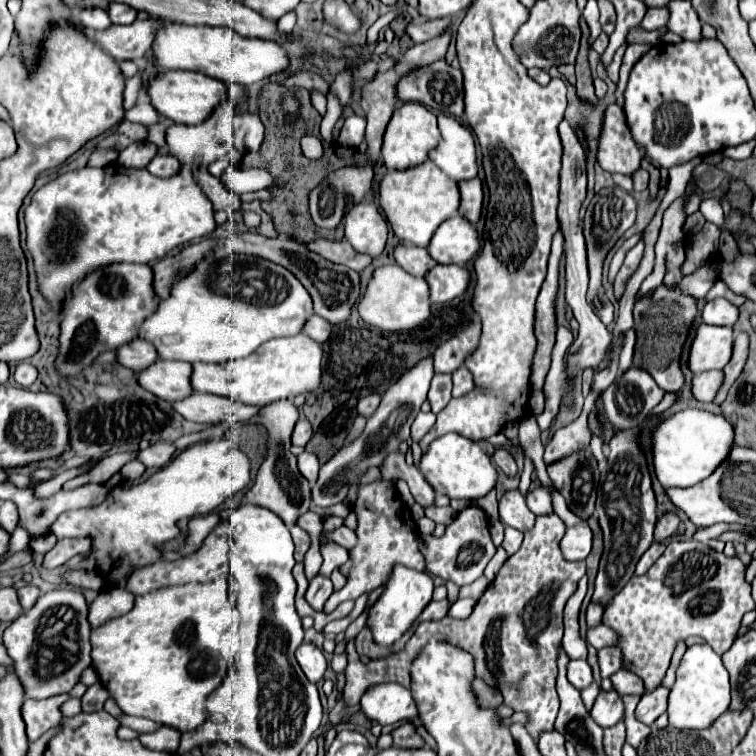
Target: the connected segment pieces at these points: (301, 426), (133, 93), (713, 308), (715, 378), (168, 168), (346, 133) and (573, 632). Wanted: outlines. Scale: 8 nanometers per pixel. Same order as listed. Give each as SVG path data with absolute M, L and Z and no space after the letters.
M299 416L293 436L291 436L291 442L295 446L305 446L309 442L309 438L311 438L311 424L305 420L305 416Z
M139 71L135 76L129 78L126 82L125 90L123 93L124 101L123 107L125 112L132 108L136 100L139 98L139 92L142 90L142 76L143 71Z
M715 298L705 304L701 318L705 324L715 324L715 326L731 326L739 320L739 308L731 304L725 298Z
M709 370L693 378L693 396L701 402L713 402L723 386L723 370Z
M157 154L149 162L147 170L151 174L155 174L155 176L171 176L171 174L175 174L179 170L179 160L175 156L171 156L171 154Z
M354 114L345 120L337 142L342 146L357 148L364 140L365 129L365 117Z
M583 578L579 582L579 588L575 590L575 594L569 598L567 606L565 606L565 636L563 636L563 650L567 652L567 656L571 660L577 660L577 658L587 658L587 646L585 642L581 640L579 636L579 622L577 622L577 616L579 616L579 608L581 608L581 602L585 598L585 592L587 592L587 578Z

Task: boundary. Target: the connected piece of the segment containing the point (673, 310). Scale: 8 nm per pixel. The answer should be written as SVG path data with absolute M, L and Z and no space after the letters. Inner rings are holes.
M659 284L651 296L635 296L633 320L637 332L637 354L633 356L633 366L643 368L653 374L659 388L667 392L679 392L685 386L685 374L681 370L683 344L687 342L689 330L699 314L697 298L681 292L679 286ZM661 310L661 316L659 316ZM679 384L679 386L677 386Z

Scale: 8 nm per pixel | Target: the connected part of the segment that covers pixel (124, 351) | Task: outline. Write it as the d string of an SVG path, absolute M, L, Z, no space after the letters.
M133 340L133 344L127 344L123 348L119 348L117 358L123 366L141 372L143 368L149 368L151 364L155 364L159 360L157 350L153 348L151 342L147 340Z

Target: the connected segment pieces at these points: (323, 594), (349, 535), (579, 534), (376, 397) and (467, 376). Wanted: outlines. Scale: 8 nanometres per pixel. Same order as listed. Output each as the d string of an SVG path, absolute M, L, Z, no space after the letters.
M315 576L311 582L309 582L309 588L305 592L305 600L311 604L311 608L315 608L317 612L323 612L323 606L327 602L327 598L331 596L333 592L333 584L329 578L325 576Z
M341 526L341 528L337 528L335 532L331 532L329 538L331 538L333 542L341 544L341 546L347 548L347 550L353 550L355 544L357 544L357 534L355 534L353 530L349 530L347 526Z
M589 524L571 526L567 528L561 540L561 552L567 560L585 560L591 552L591 540L593 540L593 532Z
M373 392L373 394L369 394L369 396L363 396L363 398L359 400L359 404L357 404L357 410L359 410L359 414L371 416L371 412L375 412L375 408L379 406L379 402L381 402L381 394Z
M461 366L461 368L453 374L453 398L465 396L465 394L469 394L471 390L475 390L473 374L471 374L465 366Z

